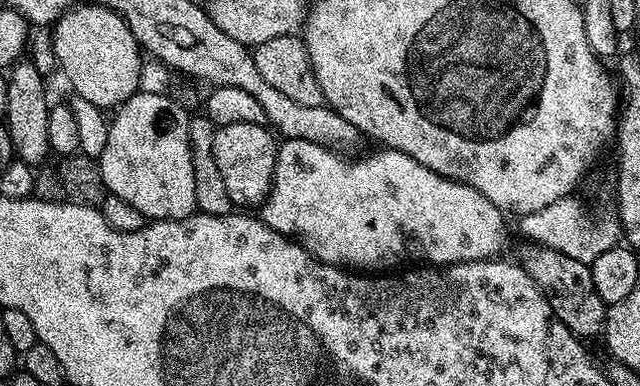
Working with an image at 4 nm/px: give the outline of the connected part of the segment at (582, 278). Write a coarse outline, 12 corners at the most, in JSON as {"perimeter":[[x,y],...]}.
{"perimeter":[[526,245],[520,266],[573,335],[606,329],[588,263]]}

